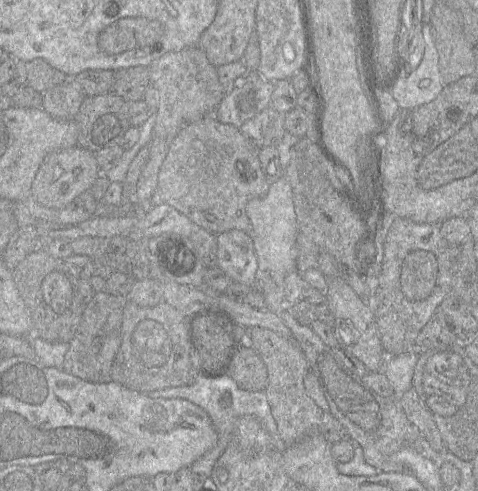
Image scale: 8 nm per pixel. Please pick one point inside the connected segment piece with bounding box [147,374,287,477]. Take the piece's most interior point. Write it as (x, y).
(221, 398)

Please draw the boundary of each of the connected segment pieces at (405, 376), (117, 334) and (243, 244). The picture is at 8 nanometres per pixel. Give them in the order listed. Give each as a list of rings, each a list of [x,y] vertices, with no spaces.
[[[406,352],[399,355],[389,356],[384,362],[383,373],[393,388],[393,398],[401,399],[406,391],[412,387],[414,369],[419,355]]]
[[[98,292],[85,307],[74,337],[69,342],[62,369],[91,383],[112,381],[111,368],[122,342],[124,301],[107,292]]]
[[[229,230],[217,234],[217,267],[232,282],[253,287],[258,268],[250,232]]]

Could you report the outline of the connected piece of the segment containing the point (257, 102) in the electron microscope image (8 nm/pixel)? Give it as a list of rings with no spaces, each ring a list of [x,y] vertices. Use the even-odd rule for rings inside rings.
[[[248,71],[234,89],[222,99],[214,112],[214,117],[222,123],[240,128],[244,122],[270,106],[273,90],[273,82],[263,78],[257,71]]]

